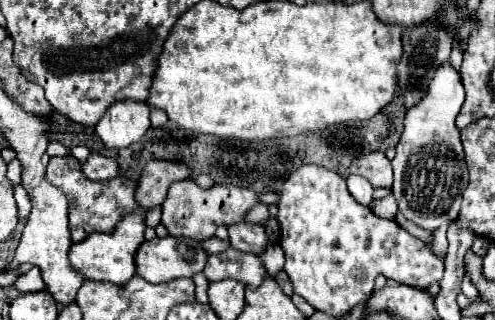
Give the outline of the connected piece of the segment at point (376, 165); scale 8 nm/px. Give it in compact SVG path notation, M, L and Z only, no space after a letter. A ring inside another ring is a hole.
M369 152L361 158L355 158L349 168L351 174L359 174L371 182L371 186L391 186L393 172L391 162L383 152Z

